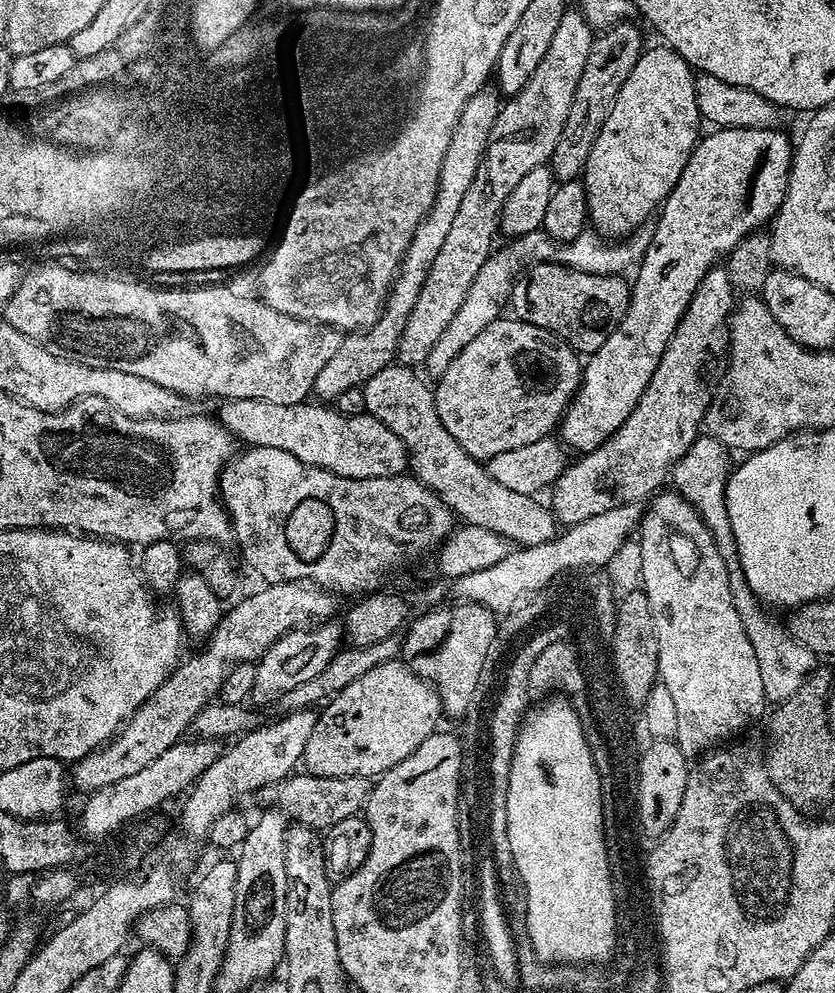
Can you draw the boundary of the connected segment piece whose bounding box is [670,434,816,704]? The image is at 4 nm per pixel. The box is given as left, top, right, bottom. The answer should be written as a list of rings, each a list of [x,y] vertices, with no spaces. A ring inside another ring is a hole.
[[[707,434],[699,435],[689,450],[672,467],[670,478],[672,482],[674,480],[673,485],[677,492],[699,511],[714,538],[720,556],[727,564],[734,608],[738,611],[738,618],[741,619],[746,636],[750,639],[750,646],[753,647],[755,657],[758,658],[765,699],[769,703],[779,704],[802,686],[816,665],[816,655],[789,636],[781,625],[779,627],[768,616],[770,614],[750,590],[749,583],[746,582],[745,575],[741,572],[737,558],[737,543],[734,542],[733,527],[730,526],[730,516],[729,511],[726,510],[725,500],[725,486],[728,485],[728,477],[731,476],[730,456],[732,456],[731,451],[717,439]]]

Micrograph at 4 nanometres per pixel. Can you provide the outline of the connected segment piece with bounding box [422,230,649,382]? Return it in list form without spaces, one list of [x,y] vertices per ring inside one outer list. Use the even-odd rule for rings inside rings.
[[[543,230],[509,239],[505,248],[497,247],[492,255],[486,258],[486,262],[482,262],[482,270],[478,270],[474,282],[470,282],[470,290],[466,290],[462,306],[458,306],[458,312],[454,314],[454,318],[450,318],[450,324],[446,326],[446,330],[442,330],[442,336],[434,342],[434,348],[424,359],[422,368],[426,376],[428,371],[427,379],[432,382],[439,380],[442,374],[446,374],[446,366],[450,366],[454,358],[458,358],[462,346],[467,346],[472,339],[478,338],[478,334],[482,334],[482,330],[486,330],[490,322],[501,319],[500,307],[509,303],[512,285],[529,266],[551,261],[554,264],[565,264],[567,268],[582,270],[586,274],[619,276],[627,273],[628,267],[631,269],[639,265],[640,259],[648,249],[648,237],[647,231],[637,230],[619,242],[609,242],[599,232],[585,230],[569,244],[556,244],[555,247],[554,242]]]

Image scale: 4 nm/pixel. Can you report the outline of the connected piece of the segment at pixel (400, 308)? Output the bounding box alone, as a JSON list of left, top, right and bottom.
[312,86,501,402]

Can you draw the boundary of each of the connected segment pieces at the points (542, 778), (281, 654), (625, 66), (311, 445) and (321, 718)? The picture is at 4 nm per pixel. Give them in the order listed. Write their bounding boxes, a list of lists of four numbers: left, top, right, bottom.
[[506,710,612,966],[250,622,342,706],[550,23,642,181],[218,398,408,478],[302,659,442,778]]

